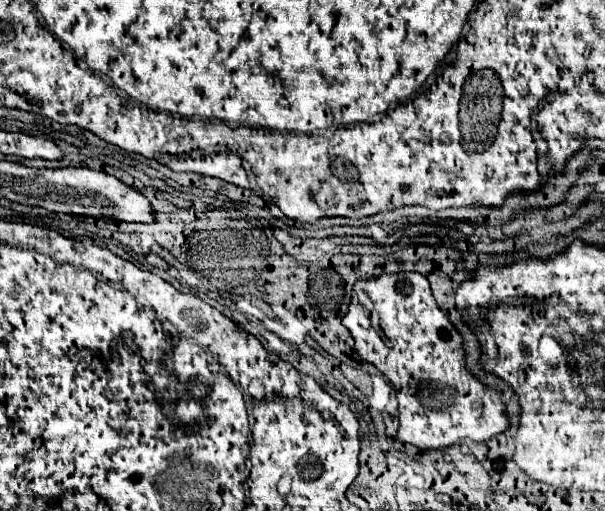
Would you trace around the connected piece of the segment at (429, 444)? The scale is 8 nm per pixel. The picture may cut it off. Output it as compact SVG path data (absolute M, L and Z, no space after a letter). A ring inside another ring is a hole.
M391 273L391 275L381 275L377 279L371 279L371 281L357 281L355 285L355 291L353 291L353 301L349 305L349 313L343 317L343 325L351 331L353 339L355 339L355 349L359 353L359 357L363 361L369 361L373 363L393 385L395 385L395 391L397 391L397 399L399 399L399 433L397 433L397 439L401 443L411 443L411 445L417 445L421 451L425 449L439 449L439 447L447 447L451 443L457 443L461 439L473 439L473 441L489 441L493 439L495 435L501 435L503 431L509 429L509 417L507 417L507 409L505 409L505 403L501 401L501 391L499 389L493 389L493 387L487 387L483 385L479 379L475 379L469 369L465 367L465 349L463 349L463 337L459 335L459 331L453 327L453 323L449 321L449 317L439 309L435 297L431 295L431 287L429 287L429 281L419 275L419 273ZM359 291L371 301L371 305L363 305L359 301ZM373 311L377 313L377 323L373 323Z

